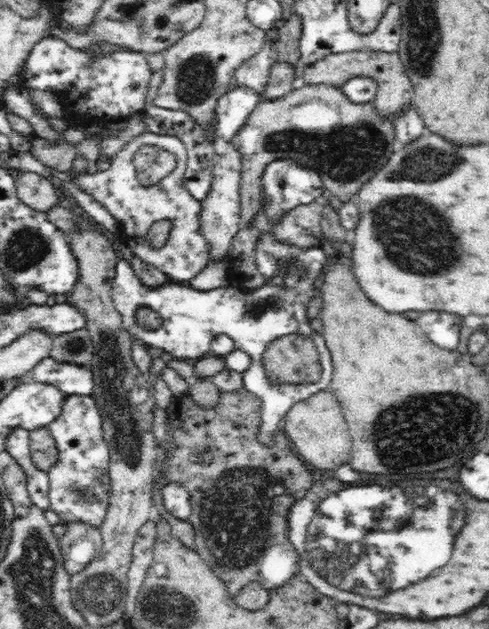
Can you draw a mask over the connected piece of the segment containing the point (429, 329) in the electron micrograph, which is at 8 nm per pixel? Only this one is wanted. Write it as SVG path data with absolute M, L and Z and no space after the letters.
M430 310L420 312L415 322L420 329L424 329L426 337L436 343L438 347L448 350L456 350L460 343L460 327L463 318L457 315L450 315L448 312Z

